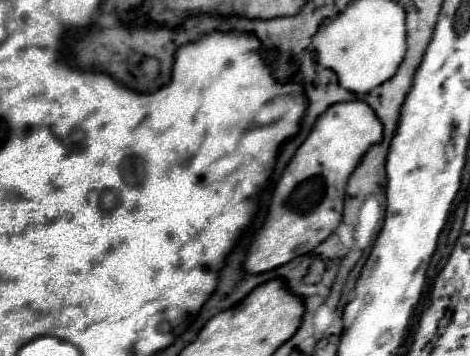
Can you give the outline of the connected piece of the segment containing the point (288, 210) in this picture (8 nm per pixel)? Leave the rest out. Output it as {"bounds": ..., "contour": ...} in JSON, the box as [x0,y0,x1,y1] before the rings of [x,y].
{"bounds":[245,101,383,271],"contour":[[[365,101],[331,105],[331,109],[319,117],[313,131],[283,171],[269,205],[269,215],[251,243],[245,259],[245,271],[271,271],[323,243],[341,223],[347,179],[365,153],[381,141],[383,123]]]}

